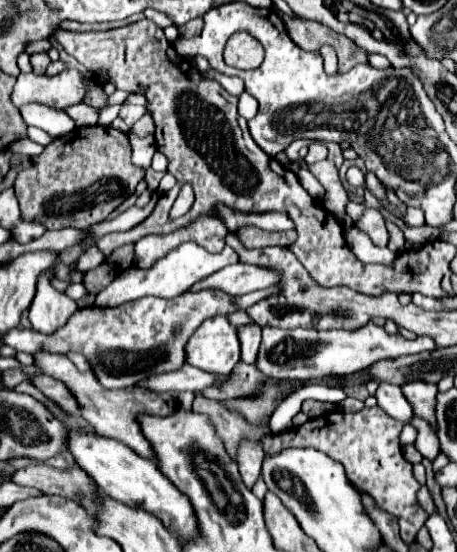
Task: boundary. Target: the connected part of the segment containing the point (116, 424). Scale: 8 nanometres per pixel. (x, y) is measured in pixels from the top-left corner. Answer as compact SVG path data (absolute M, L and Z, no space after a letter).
M38 352L36 356L36 366L48 374L54 376L66 384L70 384L72 394L78 398L78 404L82 406L82 418L88 420L88 424L96 430L96 434L118 440L122 444L126 444L128 448L132 448L138 456L142 458L150 458L152 462L156 462L156 454L150 448L150 442L144 438L142 430L140 430L140 422L138 416L142 414L158 414L158 416L170 416L174 414L174 406L170 402L170 394L156 394L150 390L142 390L142 388L126 388L126 390L106 390L102 386L98 386L98 380L94 378L94 374L88 372L78 372L76 366L66 358L66 356L58 356L58 354L48 354L48 352Z

